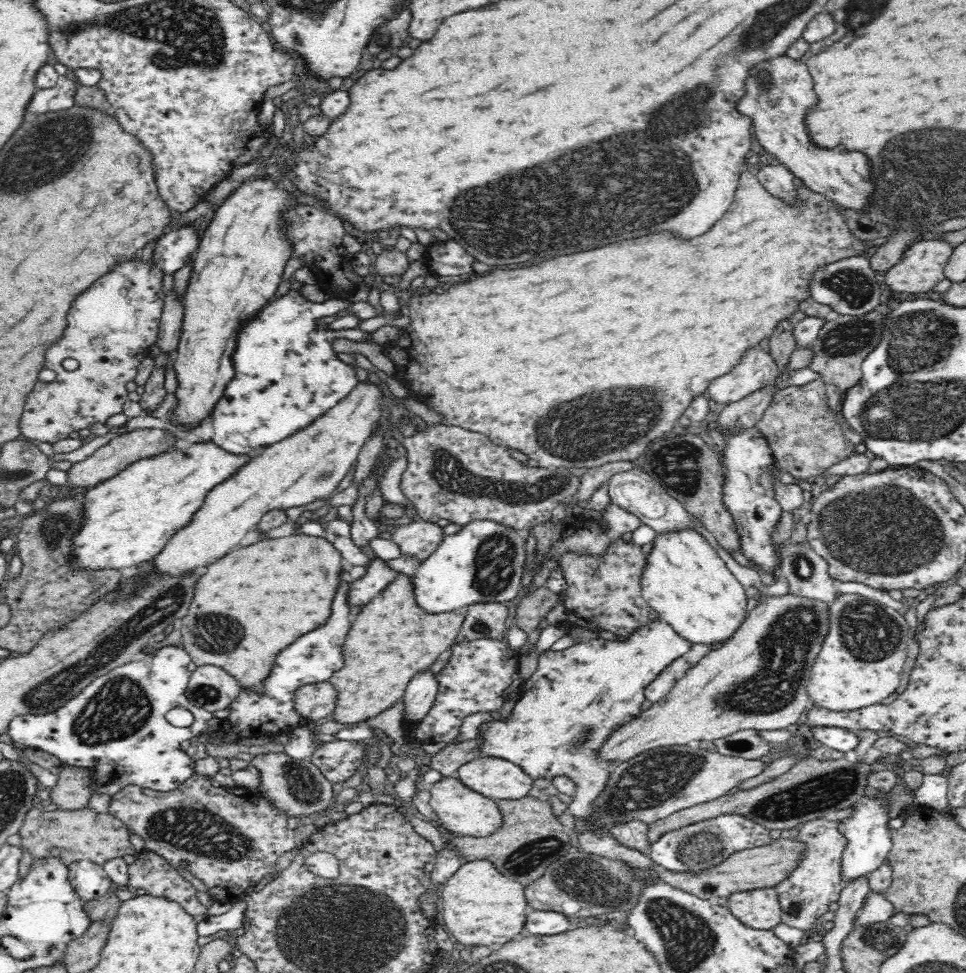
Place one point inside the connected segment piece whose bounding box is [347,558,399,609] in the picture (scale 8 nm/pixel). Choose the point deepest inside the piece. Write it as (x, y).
(362, 591)

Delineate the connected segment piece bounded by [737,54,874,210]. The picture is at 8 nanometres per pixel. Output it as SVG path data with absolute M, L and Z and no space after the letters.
M784 54L770 59L770 64L762 64L754 76L750 74L750 86L738 100L737 108L753 121L754 136L766 152L777 157L794 177L804 181L805 187L834 203L860 210L870 202L870 194L874 190L868 158L862 156L862 152L848 152L844 146L822 150L810 142L804 126L804 112L816 102L812 76L806 64Z

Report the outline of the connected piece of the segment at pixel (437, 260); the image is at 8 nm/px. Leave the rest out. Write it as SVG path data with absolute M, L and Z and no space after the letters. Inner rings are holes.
M442 242L436 244L432 250L428 250L428 264L430 268L438 274L438 276L460 276L460 274L470 274L474 272L470 268L470 264L474 262L474 258L466 252L462 246L458 246L457 242ZM452 266L460 266L460 268L452 268Z

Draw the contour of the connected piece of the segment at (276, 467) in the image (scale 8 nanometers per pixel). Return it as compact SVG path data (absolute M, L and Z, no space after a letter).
M357 385L349 395L312 424L263 448L238 468L230 479L216 484L206 496L202 507L194 514L193 520L180 528L157 556L152 557L150 563L153 568L149 575L121 577L113 592L126 600L127 597L136 596L138 588L145 587L150 577L184 576L190 572L200 574L202 570L198 568L204 568L232 552L236 544L240 544L240 540L259 524L262 515L270 510L306 506L316 500L323 500L326 506L330 505L332 495L356 463L360 448L380 418L382 392L378 386Z

